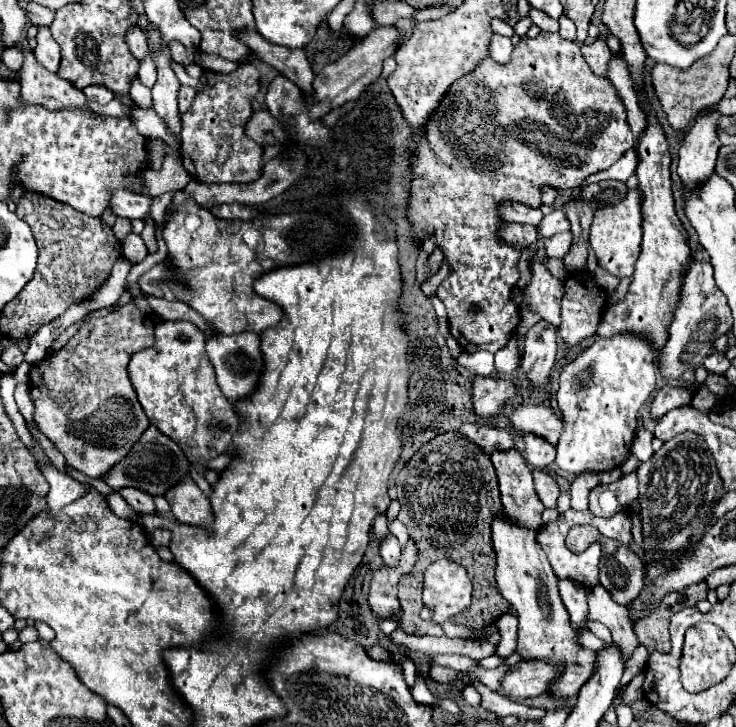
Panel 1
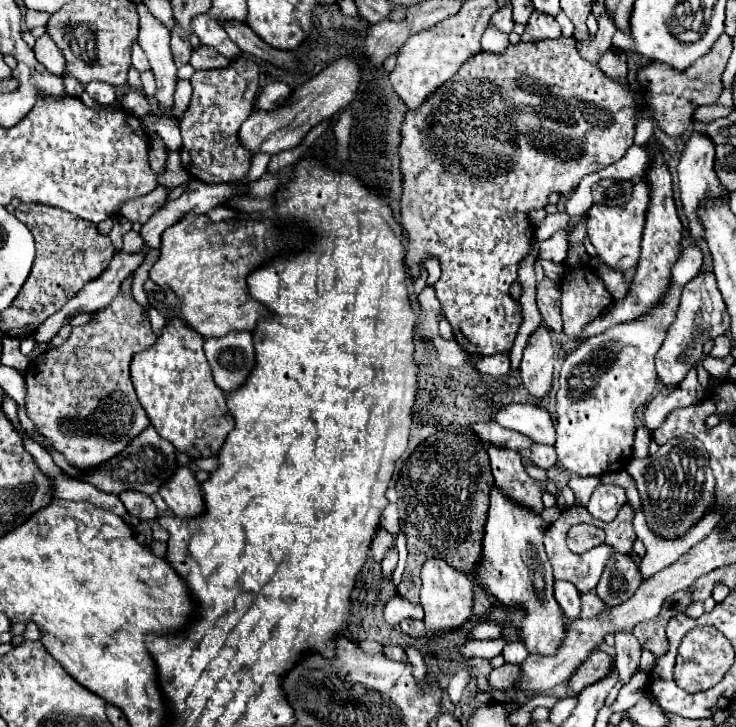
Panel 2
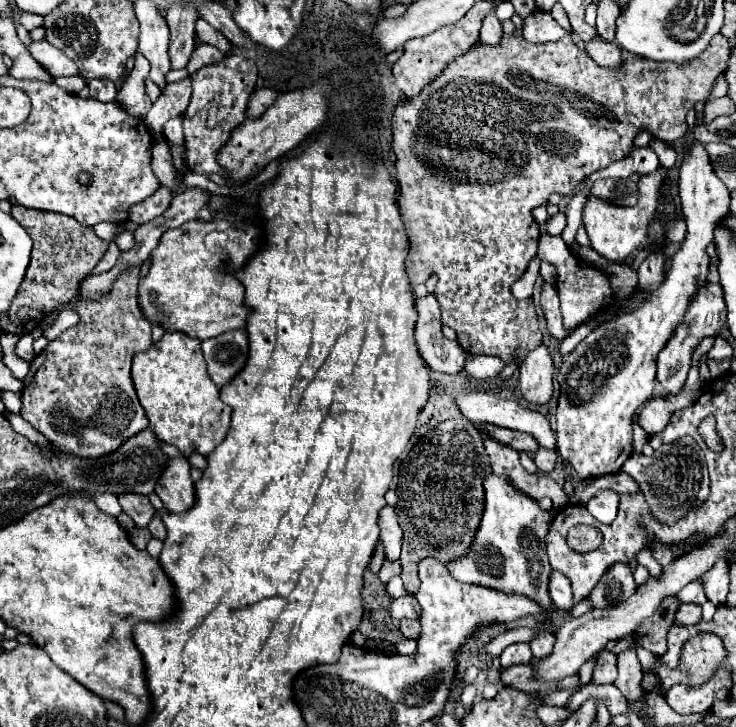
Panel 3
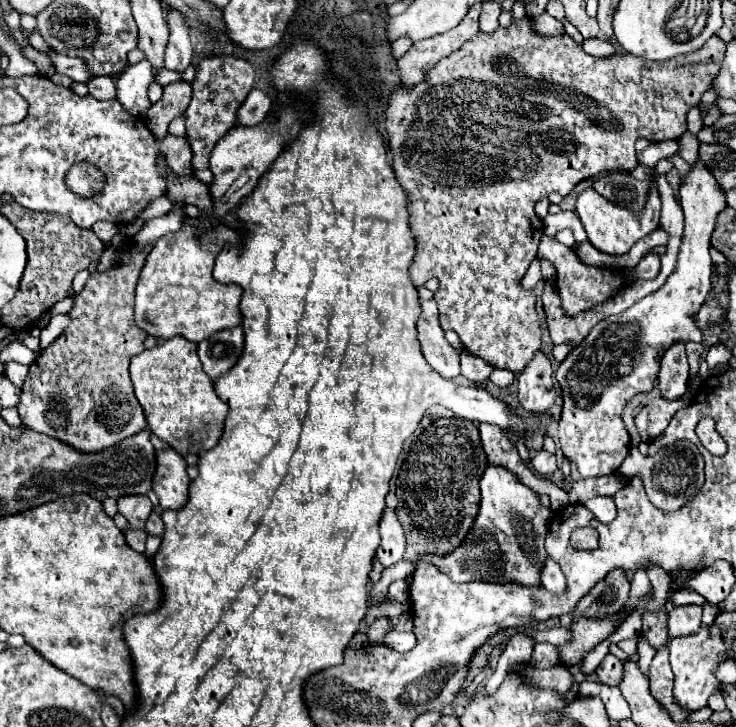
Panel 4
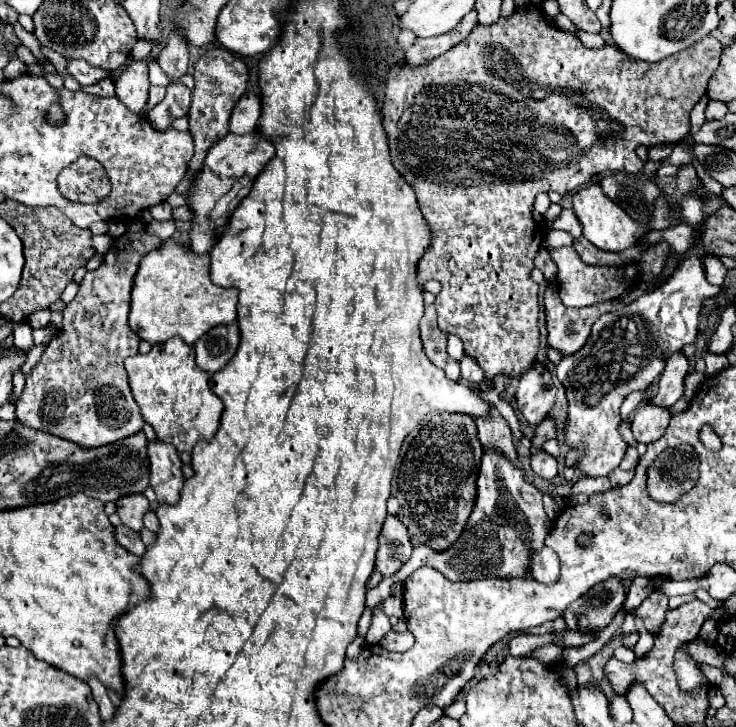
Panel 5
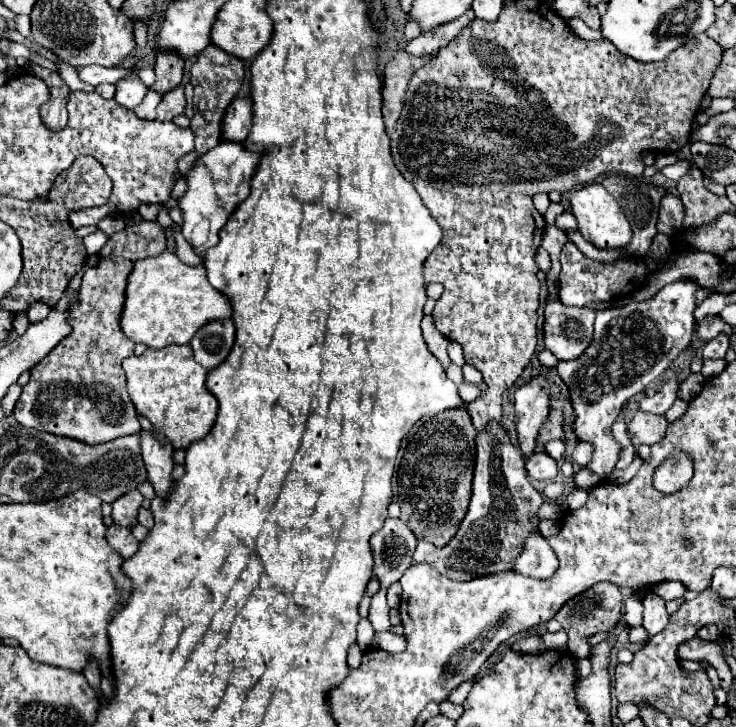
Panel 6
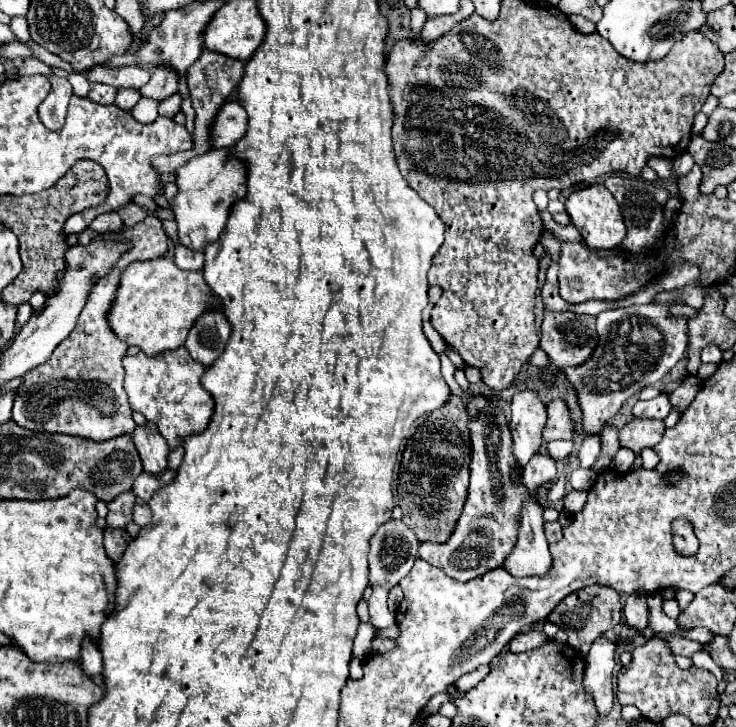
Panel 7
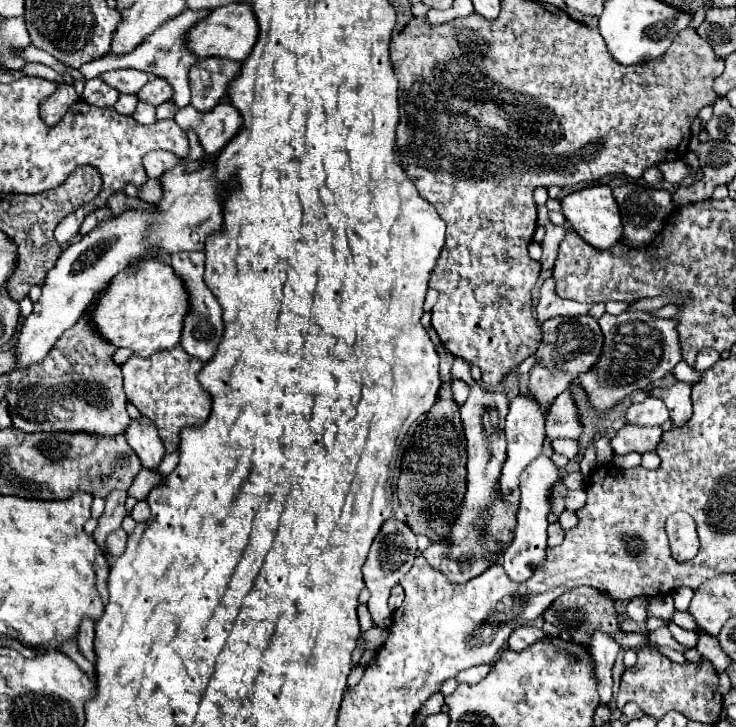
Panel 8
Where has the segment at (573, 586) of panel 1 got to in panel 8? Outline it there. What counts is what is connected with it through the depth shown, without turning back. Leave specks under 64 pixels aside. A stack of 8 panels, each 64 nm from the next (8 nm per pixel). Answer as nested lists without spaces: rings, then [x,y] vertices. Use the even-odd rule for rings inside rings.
[[[538,456],[532,464],[528,464],[528,468],[524,470],[524,476],[520,476],[522,498],[520,498],[520,508],[518,508],[516,536],[502,556],[502,560],[504,560],[502,566],[514,582],[522,582],[522,580],[530,578],[536,572],[536,568],[540,568],[546,560],[546,528],[548,528],[546,516],[548,516],[548,512],[551,512],[548,492],[558,480],[560,480],[560,472],[548,456]]]

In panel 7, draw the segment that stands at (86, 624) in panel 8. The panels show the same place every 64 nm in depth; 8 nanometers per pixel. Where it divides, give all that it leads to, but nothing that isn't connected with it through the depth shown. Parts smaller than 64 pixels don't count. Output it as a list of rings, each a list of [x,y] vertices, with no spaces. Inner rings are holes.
[[[84,640],[82,644],[82,664],[80,666],[90,678],[96,674],[102,674],[102,656],[96,644],[92,644],[92,640]]]

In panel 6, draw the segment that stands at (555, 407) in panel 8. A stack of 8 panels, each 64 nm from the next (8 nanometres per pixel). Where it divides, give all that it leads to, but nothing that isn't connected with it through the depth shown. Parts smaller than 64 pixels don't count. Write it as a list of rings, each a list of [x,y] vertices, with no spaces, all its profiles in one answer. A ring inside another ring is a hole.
[[[550,410],[548,420],[542,424],[538,432],[538,444],[546,444],[550,440],[560,440],[562,434],[562,412],[560,410]]]

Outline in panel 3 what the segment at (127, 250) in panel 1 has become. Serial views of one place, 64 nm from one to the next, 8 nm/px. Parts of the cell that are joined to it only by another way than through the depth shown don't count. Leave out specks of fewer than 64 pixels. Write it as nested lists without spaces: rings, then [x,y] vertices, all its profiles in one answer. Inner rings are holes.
[[[132,230],[122,232],[116,240],[118,240],[118,246],[120,246],[122,252],[126,252],[126,250],[130,250],[130,248],[136,246],[136,238],[134,238],[134,232],[132,232]]]

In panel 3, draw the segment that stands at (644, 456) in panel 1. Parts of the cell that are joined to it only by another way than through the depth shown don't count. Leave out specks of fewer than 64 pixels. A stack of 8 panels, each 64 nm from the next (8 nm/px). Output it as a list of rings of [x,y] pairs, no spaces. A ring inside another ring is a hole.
[[[634,424],[634,454],[642,454],[642,446],[648,442],[648,438],[650,436],[644,432],[644,428]]]

